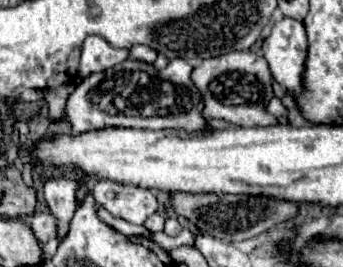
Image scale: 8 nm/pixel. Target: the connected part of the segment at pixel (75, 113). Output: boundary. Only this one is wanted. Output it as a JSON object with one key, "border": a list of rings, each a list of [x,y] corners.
{"border":[[[127,59],[111,67],[111,71],[93,73],[81,81],[67,101],[69,123],[77,135],[107,127],[203,131],[207,127],[207,119],[203,117],[205,103],[191,81],[191,71],[193,67],[185,59],[173,59],[161,71],[149,63]]]}

